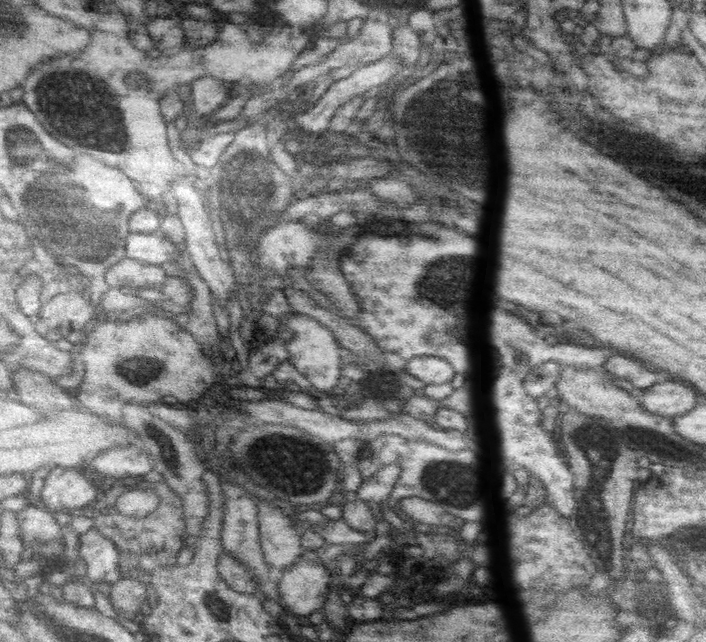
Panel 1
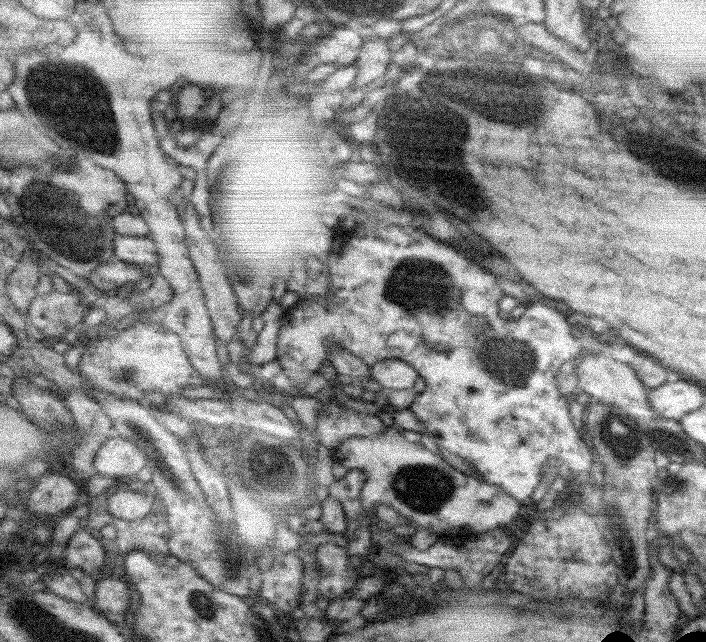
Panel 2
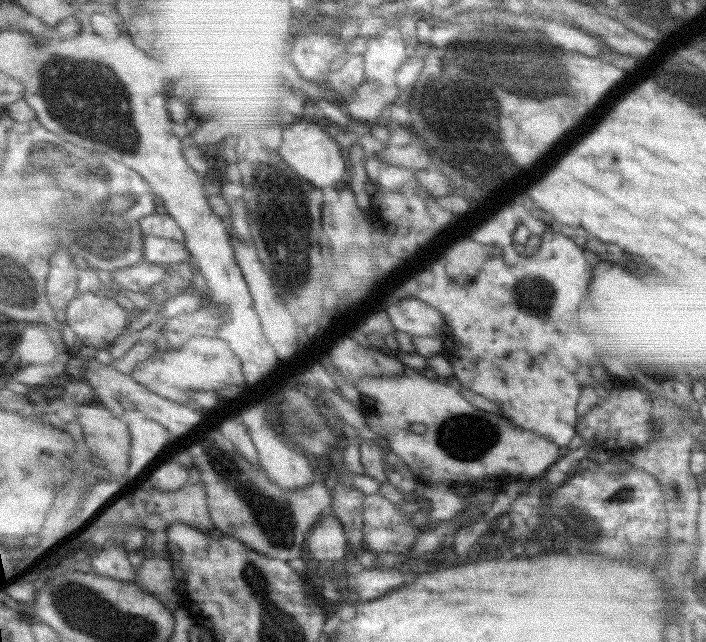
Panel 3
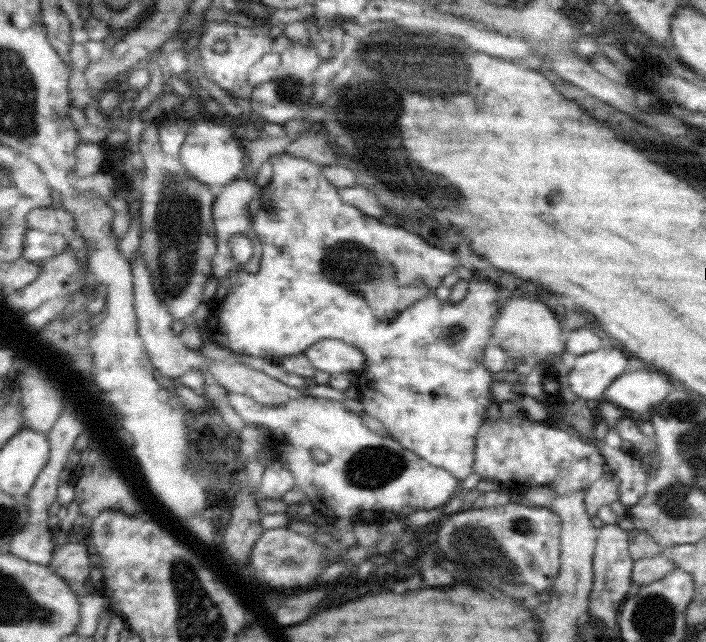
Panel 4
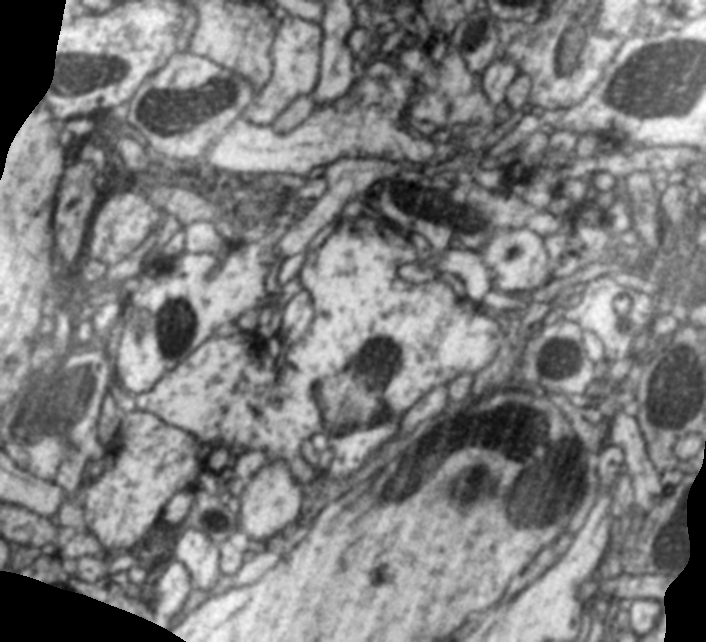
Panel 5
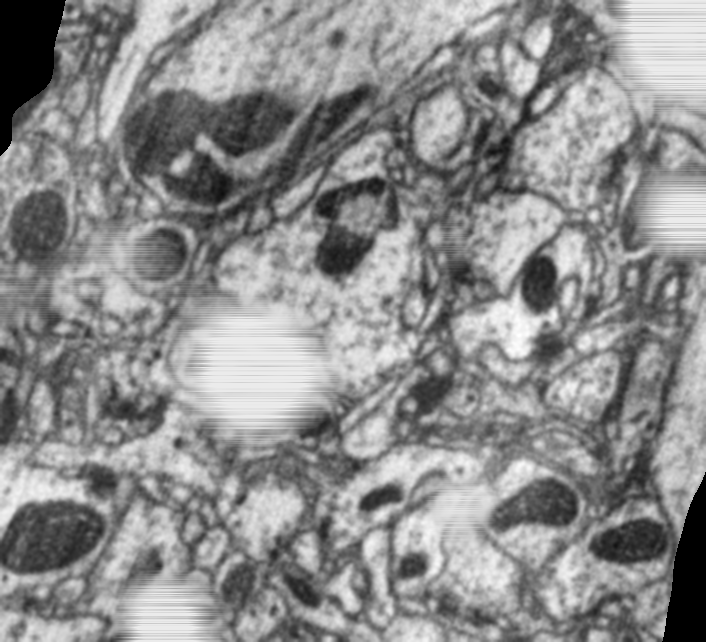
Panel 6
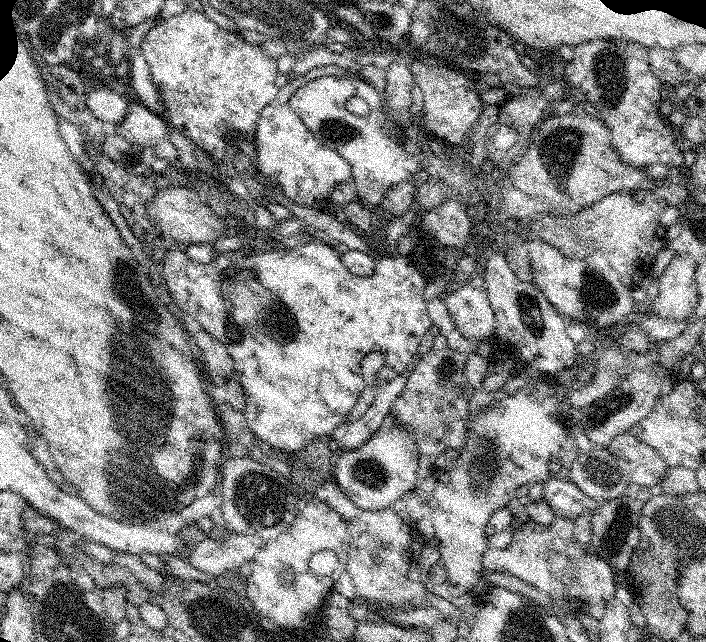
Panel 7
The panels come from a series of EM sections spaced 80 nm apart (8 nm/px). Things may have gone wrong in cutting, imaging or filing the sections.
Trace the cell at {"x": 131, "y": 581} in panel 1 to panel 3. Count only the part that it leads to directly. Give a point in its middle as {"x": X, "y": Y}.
{"x": 158, "y": 576}

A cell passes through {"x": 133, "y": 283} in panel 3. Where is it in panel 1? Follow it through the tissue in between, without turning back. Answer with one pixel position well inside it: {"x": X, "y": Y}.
{"x": 128, "y": 274}

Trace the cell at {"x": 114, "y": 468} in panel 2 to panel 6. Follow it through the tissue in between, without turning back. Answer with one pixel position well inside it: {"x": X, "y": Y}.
{"x": 418, "y": 539}

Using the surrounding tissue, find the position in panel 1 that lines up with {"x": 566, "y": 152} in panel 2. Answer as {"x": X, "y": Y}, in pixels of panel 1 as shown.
{"x": 538, "y": 155}

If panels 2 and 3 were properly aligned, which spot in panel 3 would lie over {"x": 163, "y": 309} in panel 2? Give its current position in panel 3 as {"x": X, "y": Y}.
{"x": 209, "y": 312}

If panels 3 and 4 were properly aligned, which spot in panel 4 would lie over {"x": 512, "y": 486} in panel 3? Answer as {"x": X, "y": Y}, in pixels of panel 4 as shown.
{"x": 414, "y": 514}

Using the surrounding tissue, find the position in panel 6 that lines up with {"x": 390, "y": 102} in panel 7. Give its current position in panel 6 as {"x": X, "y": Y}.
{"x": 575, "y": 328}

